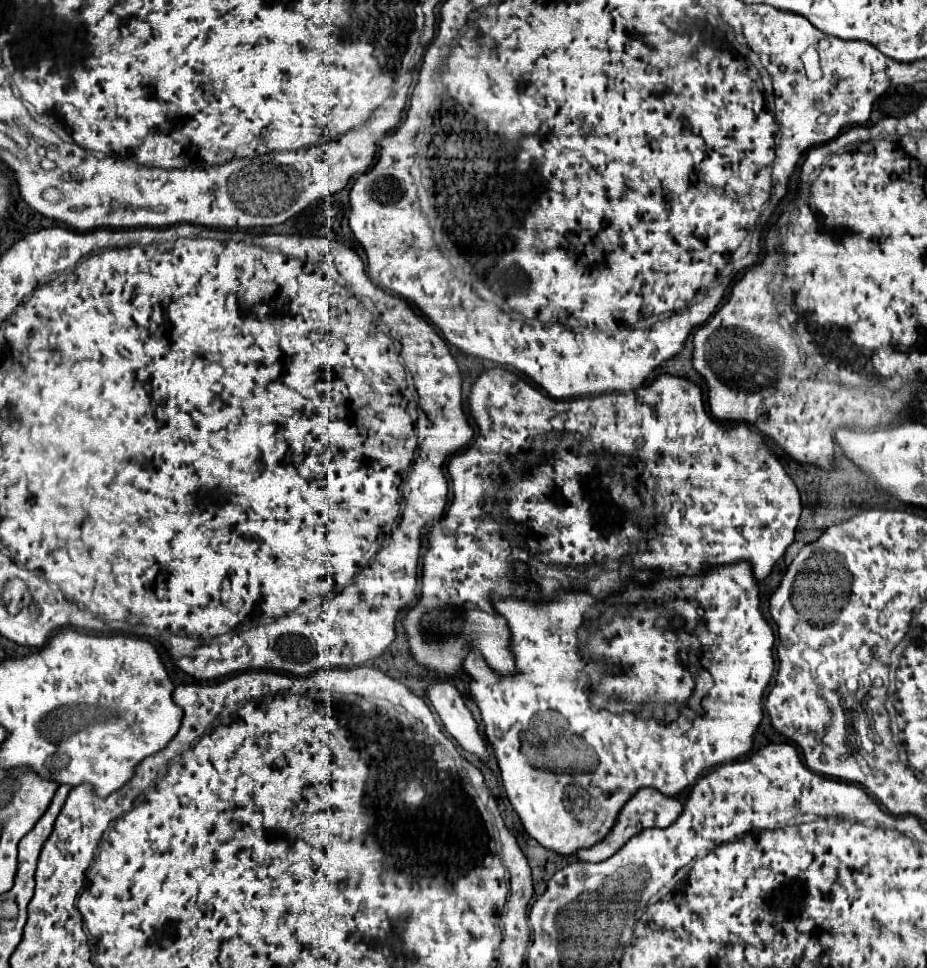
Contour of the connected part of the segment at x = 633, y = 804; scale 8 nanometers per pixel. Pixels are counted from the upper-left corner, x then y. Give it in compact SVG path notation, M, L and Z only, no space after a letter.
M641 788L639 792L635 792L635 796L631 796L627 800L627 804L621 808L619 816L617 816L617 822L615 826L611 828L611 832L595 846L591 848L581 848L577 850L577 856L581 860L587 860L587 862L601 862L601 860L607 860L609 856L613 856L631 836L639 834L641 830L645 828L667 828L669 824L675 822L675 818L681 814L681 808L683 802L679 802L677 798L669 798L669 796L663 796L659 790L655 788Z

